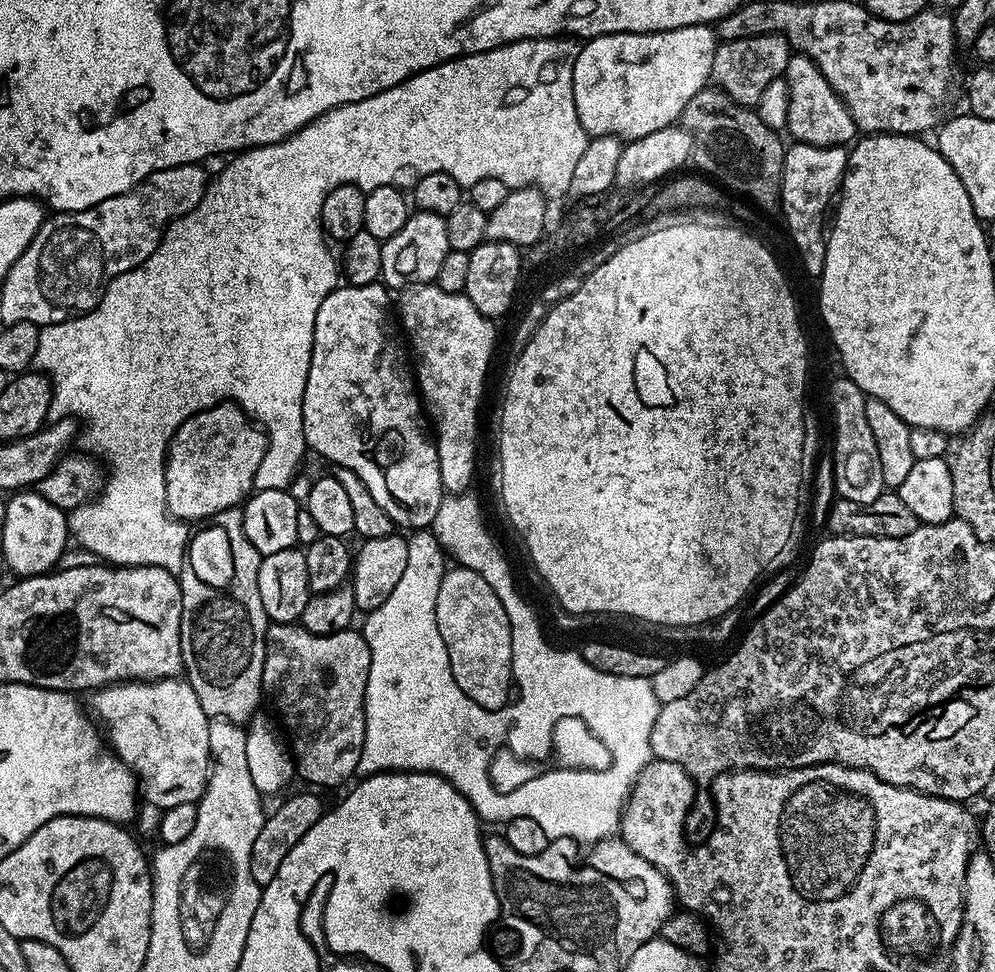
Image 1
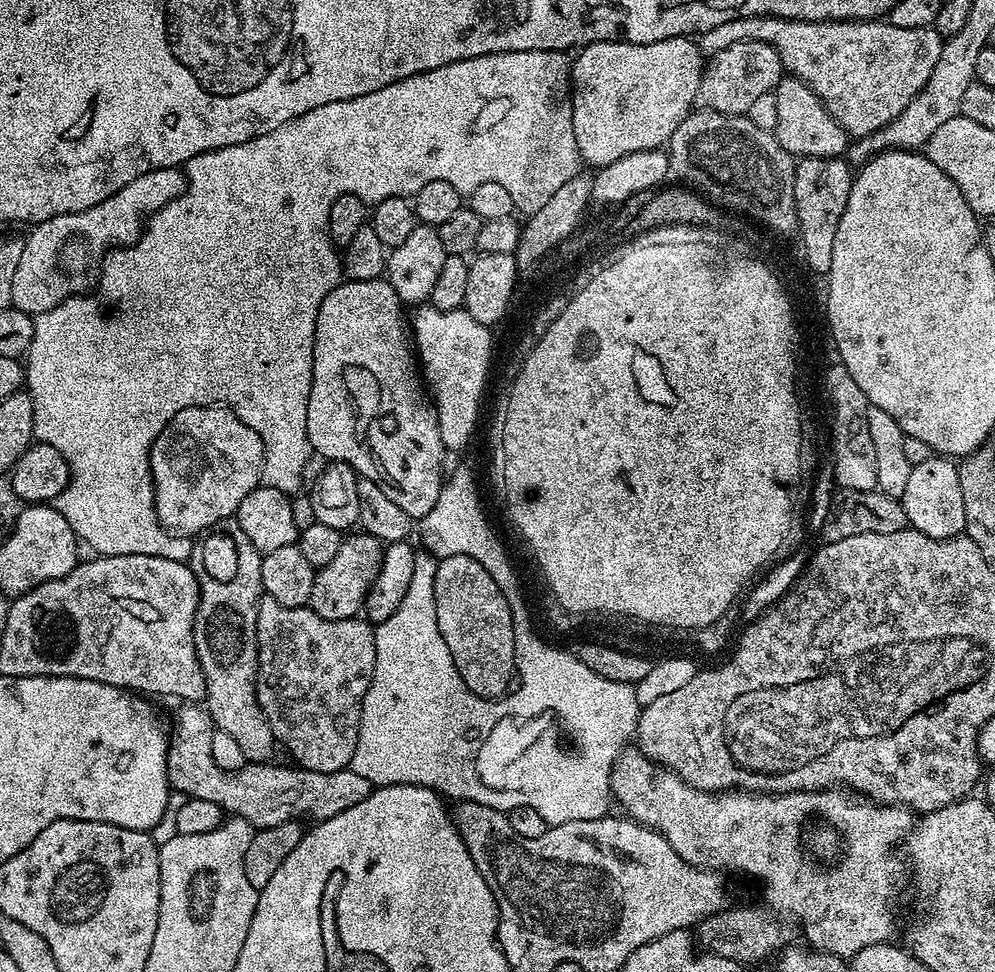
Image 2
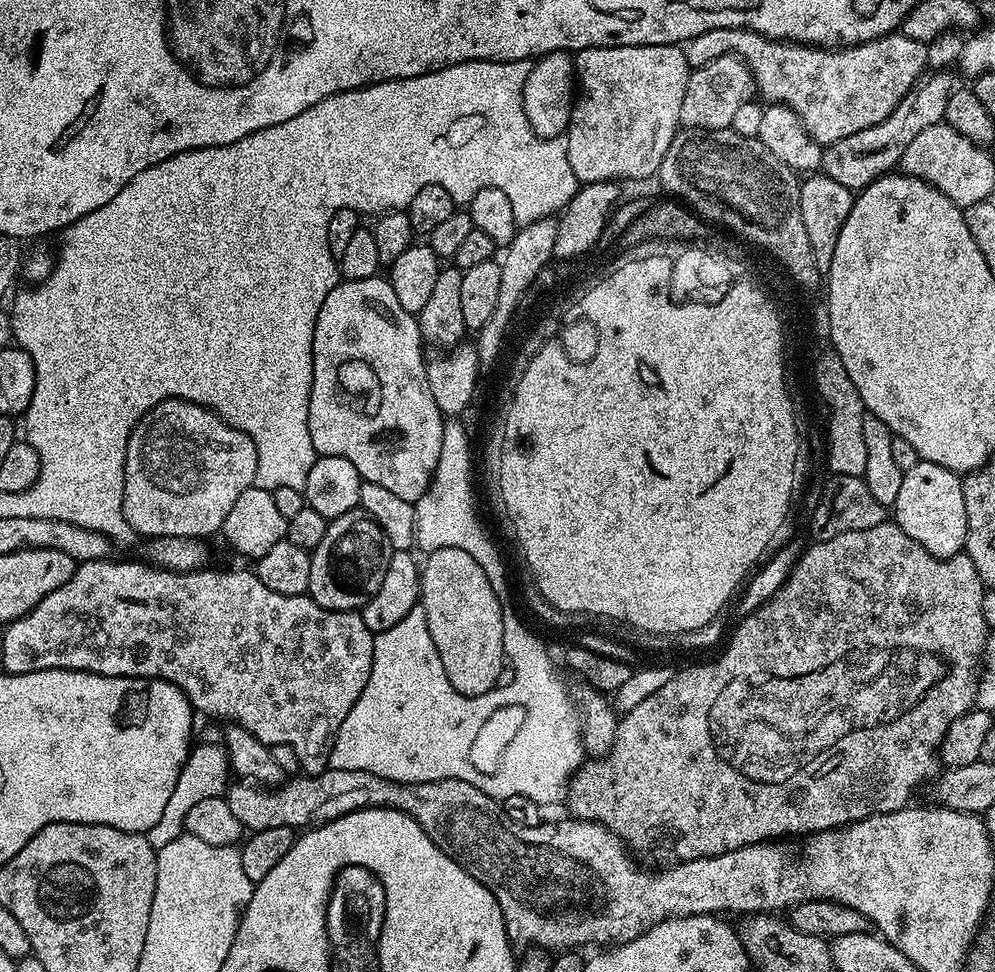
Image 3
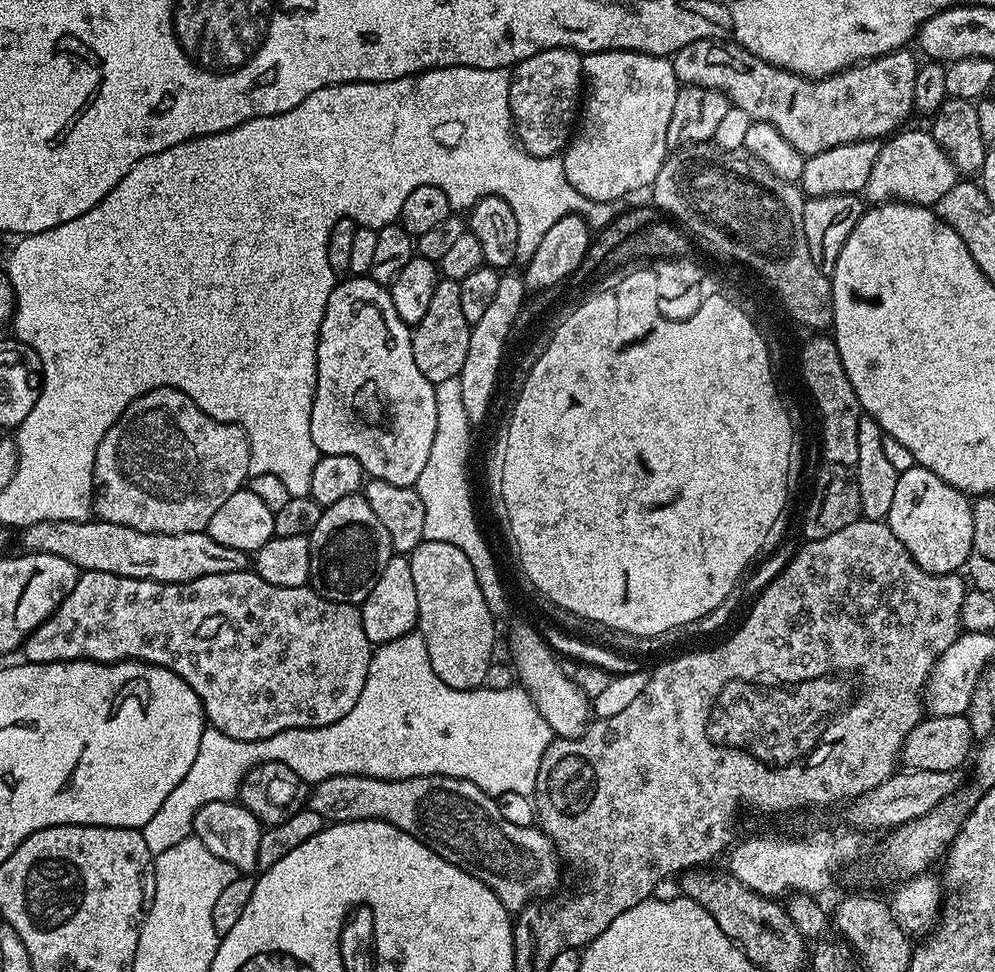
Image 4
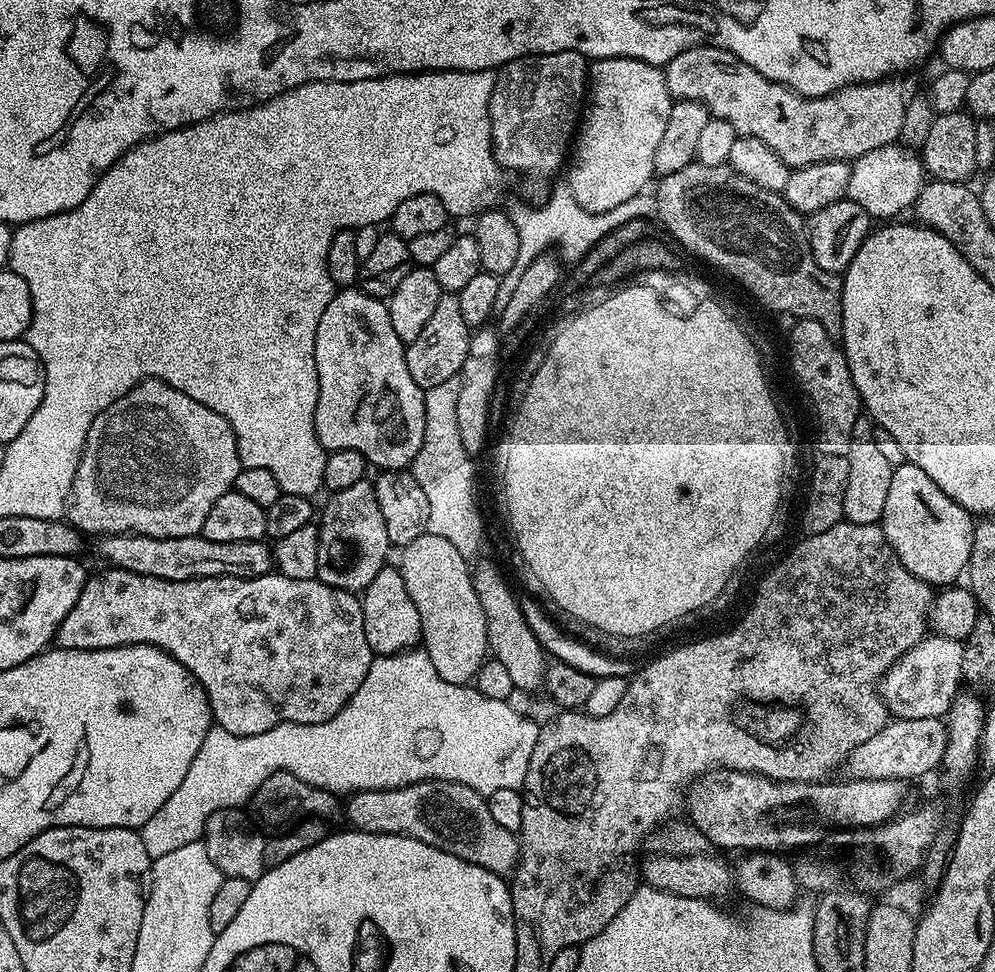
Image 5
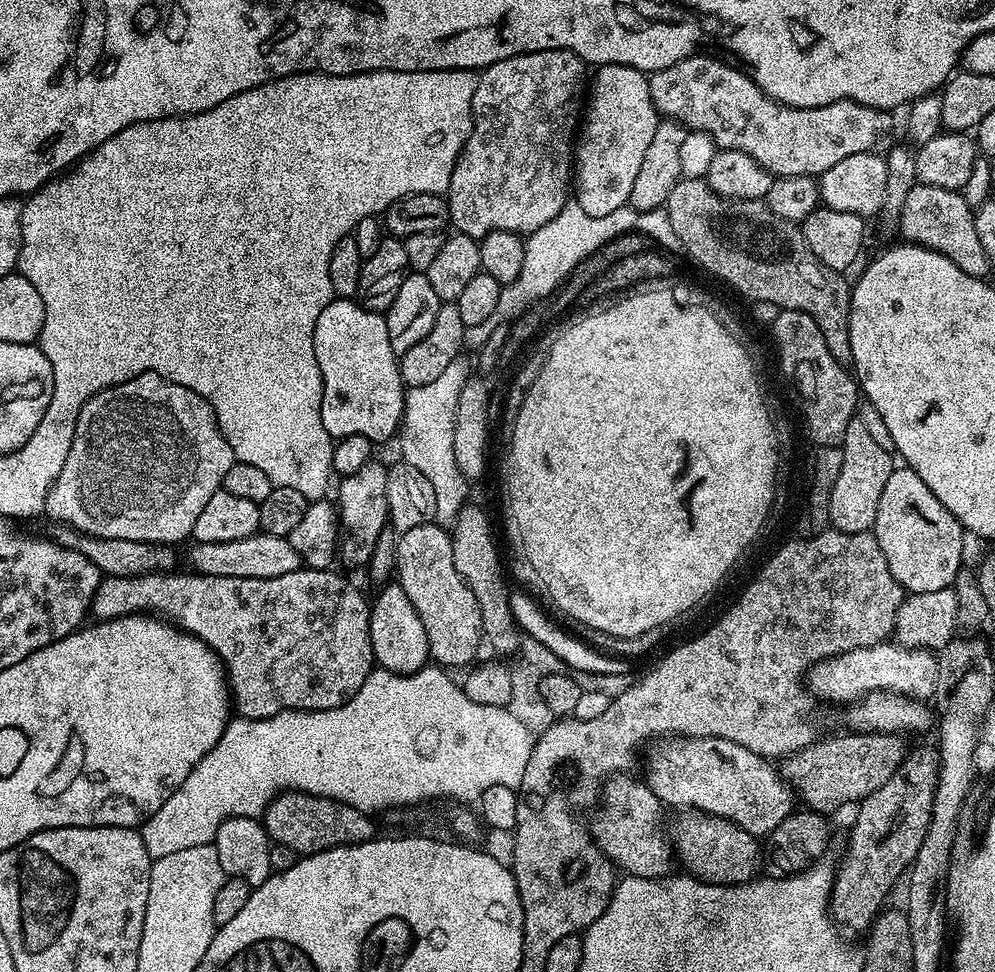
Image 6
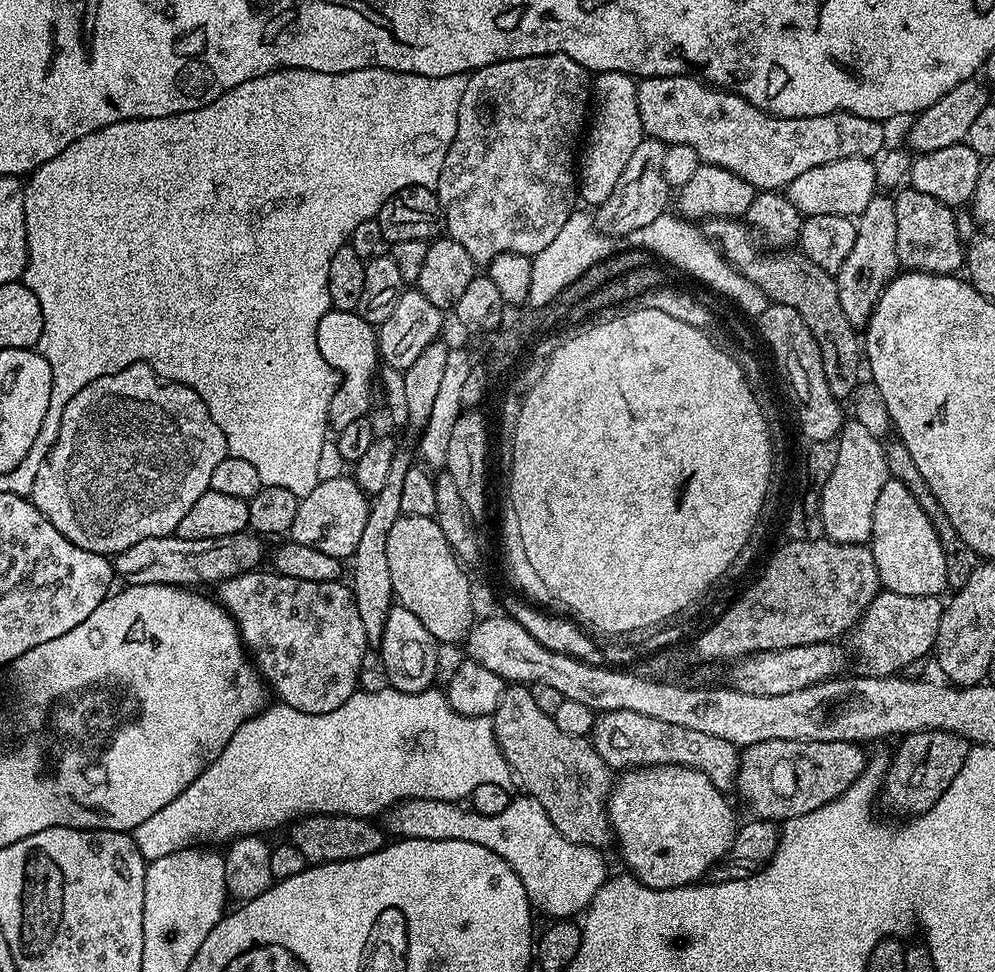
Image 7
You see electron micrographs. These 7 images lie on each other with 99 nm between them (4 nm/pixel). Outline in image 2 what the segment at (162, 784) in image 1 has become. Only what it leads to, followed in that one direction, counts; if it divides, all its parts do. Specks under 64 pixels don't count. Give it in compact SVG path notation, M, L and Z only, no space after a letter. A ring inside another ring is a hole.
M200 706L181 708L184 709L177 714L176 721L172 724L172 732L170 728L168 741L167 780L169 789L173 793L181 792L181 797L184 798L214 802L229 817L250 822L253 829L259 830L278 826L282 822L290 822L291 820L312 820L308 822L329 820L334 818L334 814L342 814L342 810L350 810L350 806L362 802L373 791L374 785L370 781L362 778L362 774L354 774L350 770L322 774L299 766L279 768L276 762L265 762L237 768L235 772L226 772L217 766L214 758L210 758L210 733L214 729L207 711Z

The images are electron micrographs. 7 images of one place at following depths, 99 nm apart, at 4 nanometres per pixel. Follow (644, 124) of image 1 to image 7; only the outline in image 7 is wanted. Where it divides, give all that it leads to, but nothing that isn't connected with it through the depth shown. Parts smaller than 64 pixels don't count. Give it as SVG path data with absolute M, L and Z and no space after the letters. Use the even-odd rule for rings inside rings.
M601 72L594 80L594 115L586 132L588 149L583 149L582 159L578 164L578 196L581 201L599 206L608 201L614 194L614 186L618 186L618 178L622 178L622 170L626 170L626 162L630 162L630 154L634 154L638 142L645 139L644 127L638 114L638 98L636 97L637 81L624 72Z

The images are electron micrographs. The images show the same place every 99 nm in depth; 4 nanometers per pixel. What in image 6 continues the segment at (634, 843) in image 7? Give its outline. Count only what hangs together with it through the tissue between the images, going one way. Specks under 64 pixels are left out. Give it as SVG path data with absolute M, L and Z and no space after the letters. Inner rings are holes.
M688 810L676 820L676 829L671 829L670 839L674 845L675 855L685 864L687 871L695 879L710 884L746 884L757 879L759 868L762 868L762 844L757 837L742 830L734 822L724 820L720 816L711 816L709 812Z

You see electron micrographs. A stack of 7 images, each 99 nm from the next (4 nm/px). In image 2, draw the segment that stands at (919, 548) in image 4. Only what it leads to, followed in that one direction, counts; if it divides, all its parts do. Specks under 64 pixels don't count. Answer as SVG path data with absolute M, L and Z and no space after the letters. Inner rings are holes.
M934 454L926 462L912 465L906 490L898 497L906 510L909 525L930 538L945 540L964 532L966 506L962 506L962 482L960 469L955 459Z

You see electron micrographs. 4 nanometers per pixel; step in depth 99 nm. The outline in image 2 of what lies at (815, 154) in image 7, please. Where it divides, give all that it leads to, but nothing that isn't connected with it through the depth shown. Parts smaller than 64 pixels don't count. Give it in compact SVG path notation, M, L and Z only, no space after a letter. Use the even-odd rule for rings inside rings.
M739 16L730 22L722 22L722 26L714 26L710 30L699 33L698 43L701 53L710 58L726 46L734 46L734 42L766 42L774 46L784 72L795 76L814 92L829 112L846 131L849 137L874 134L874 130L882 130L926 86L934 65L938 62L938 54L944 48L944 40L937 34L935 27L903 28L875 20L787 20L781 16Z

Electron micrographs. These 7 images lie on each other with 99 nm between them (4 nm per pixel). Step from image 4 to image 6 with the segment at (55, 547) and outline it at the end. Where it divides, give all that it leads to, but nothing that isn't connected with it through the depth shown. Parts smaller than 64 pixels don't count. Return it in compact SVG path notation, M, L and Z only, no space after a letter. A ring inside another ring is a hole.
M258 531L250 538L234 538L234 542L193 543L188 552L187 567L201 576L224 578L278 578L302 567L298 550L290 546L286 536Z

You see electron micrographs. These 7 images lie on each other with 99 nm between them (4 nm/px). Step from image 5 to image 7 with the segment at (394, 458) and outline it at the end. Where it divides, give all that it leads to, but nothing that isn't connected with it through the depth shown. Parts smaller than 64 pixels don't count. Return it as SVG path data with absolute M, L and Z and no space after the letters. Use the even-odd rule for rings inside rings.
M330 310L318 322L318 350L330 358L330 363L340 373L340 385L334 398L330 398L328 419L332 422L359 420L368 408L368 387L371 376L378 365L378 332L371 324L364 321L359 312L337 312Z

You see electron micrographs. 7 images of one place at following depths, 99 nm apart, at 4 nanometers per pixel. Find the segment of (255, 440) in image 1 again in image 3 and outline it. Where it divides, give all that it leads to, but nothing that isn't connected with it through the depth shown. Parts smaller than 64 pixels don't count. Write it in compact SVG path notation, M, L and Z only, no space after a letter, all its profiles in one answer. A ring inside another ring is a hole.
M164 400L136 424L126 446L122 510L137 537L209 538L221 531L226 514L238 502L242 490L253 487L258 470L254 442L242 430L230 426L210 408L189 400Z

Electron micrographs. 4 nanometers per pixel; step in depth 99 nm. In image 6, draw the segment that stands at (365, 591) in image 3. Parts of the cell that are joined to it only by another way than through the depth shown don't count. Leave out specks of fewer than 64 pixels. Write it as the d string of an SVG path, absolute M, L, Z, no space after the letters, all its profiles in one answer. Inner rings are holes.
M370 462L361 466L355 474L343 477L339 481L340 489L336 492L335 507L340 521L340 538L338 541L338 560L344 564L367 565L374 554L374 542L378 542L381 533L388 524L388 507L386 506L386 478L388 468L385 465Z

